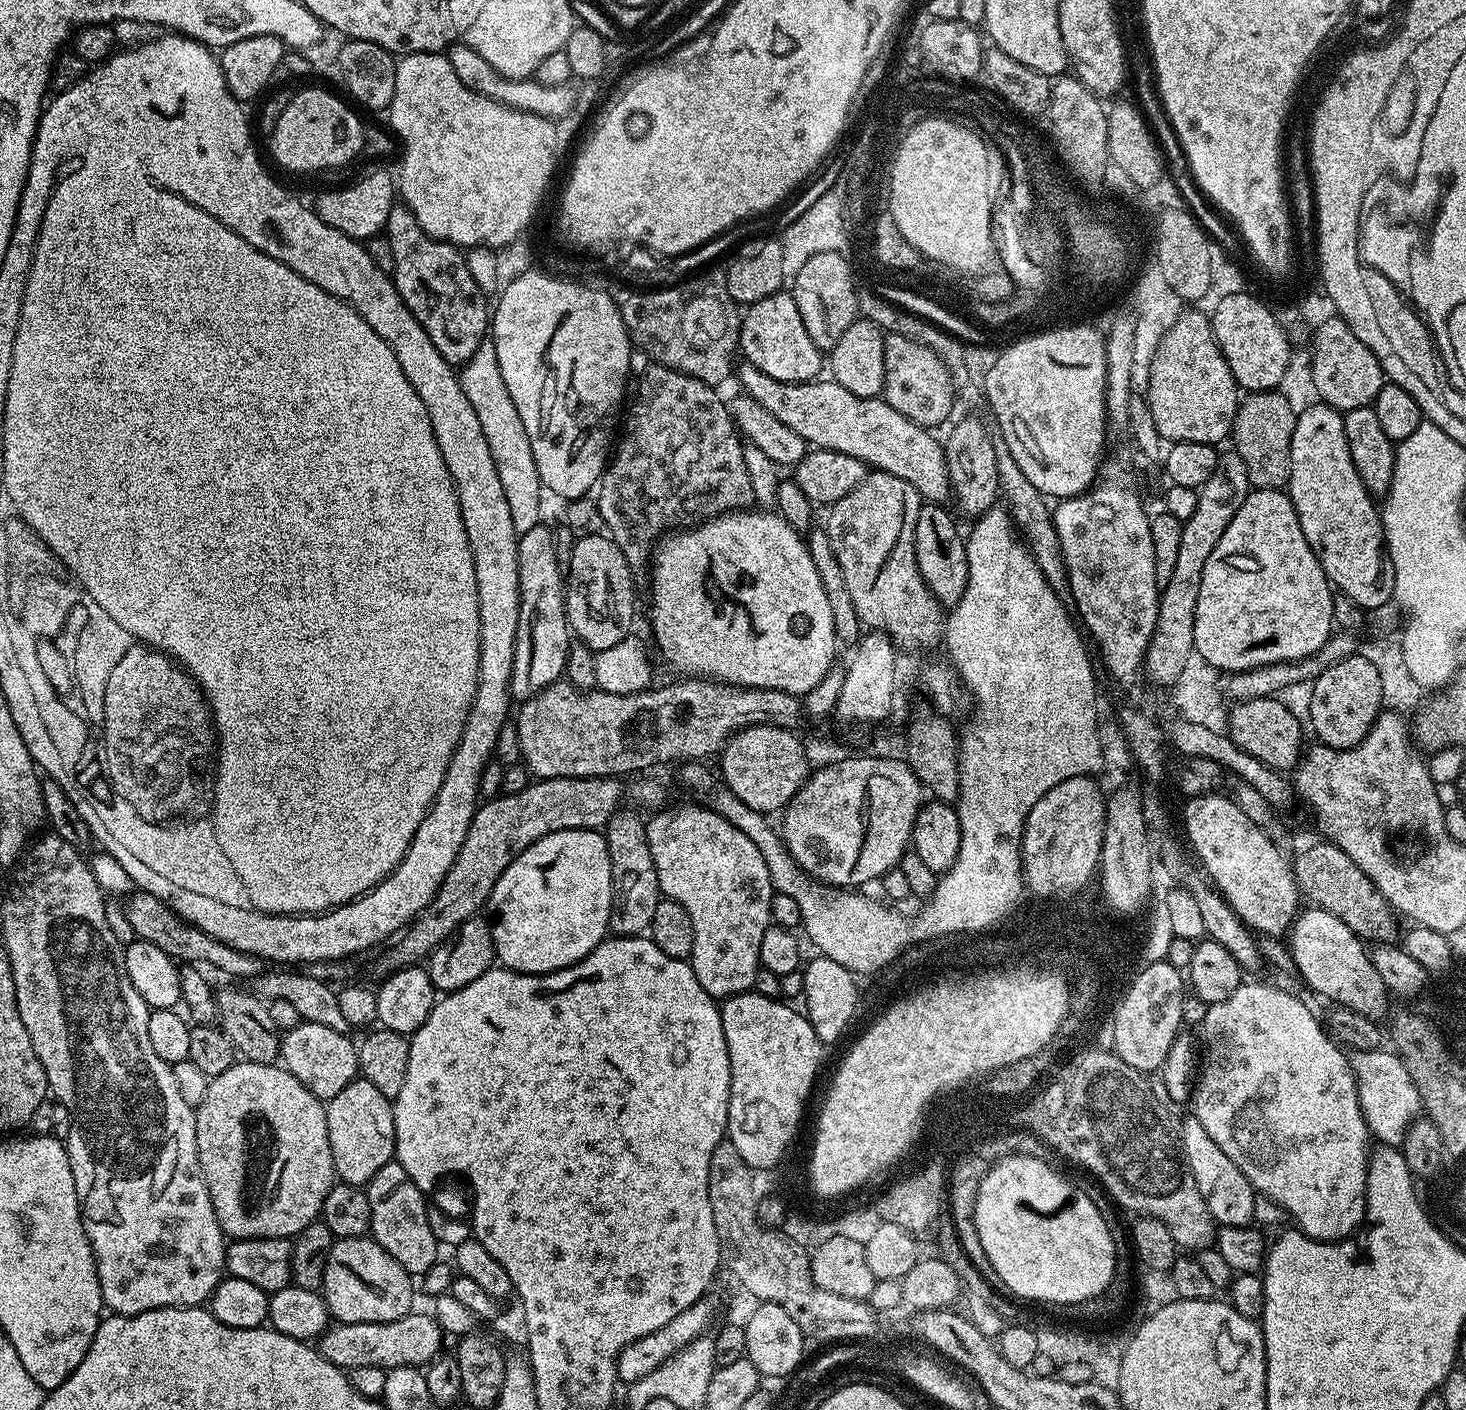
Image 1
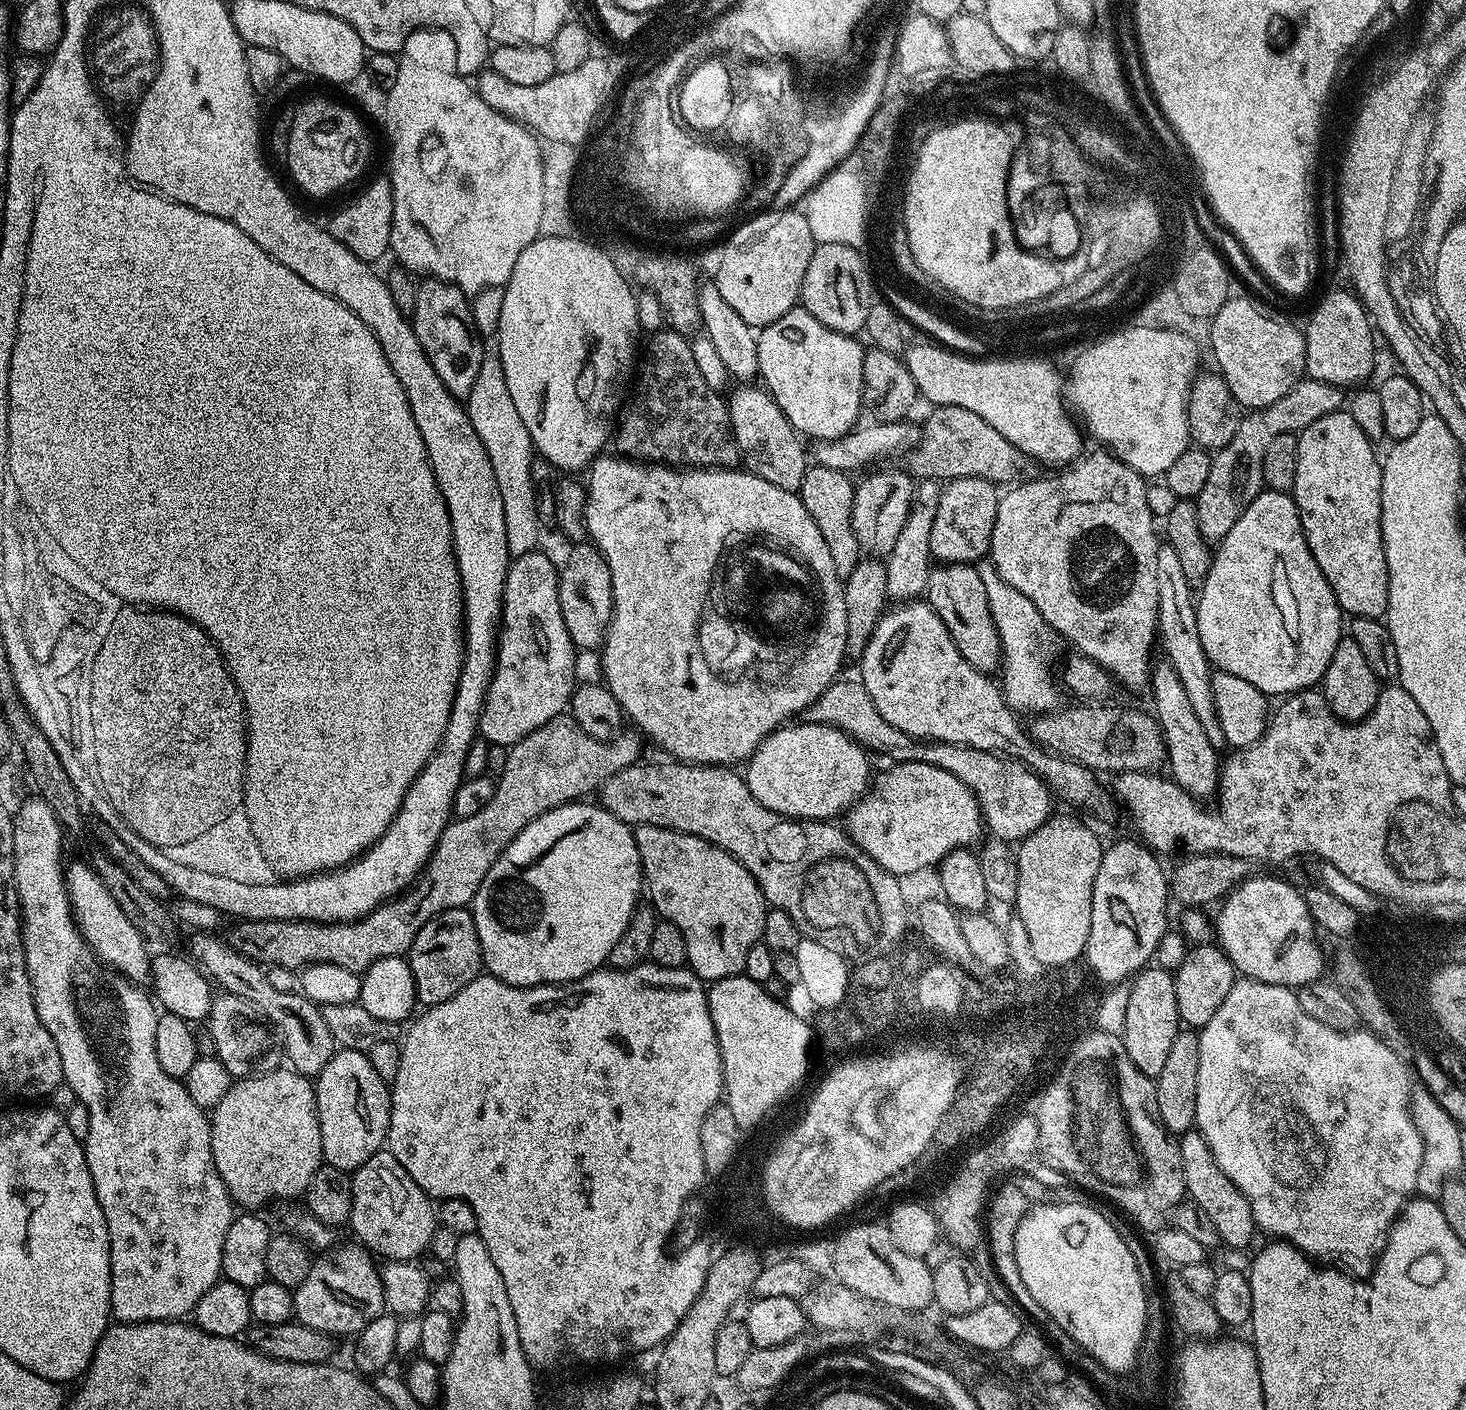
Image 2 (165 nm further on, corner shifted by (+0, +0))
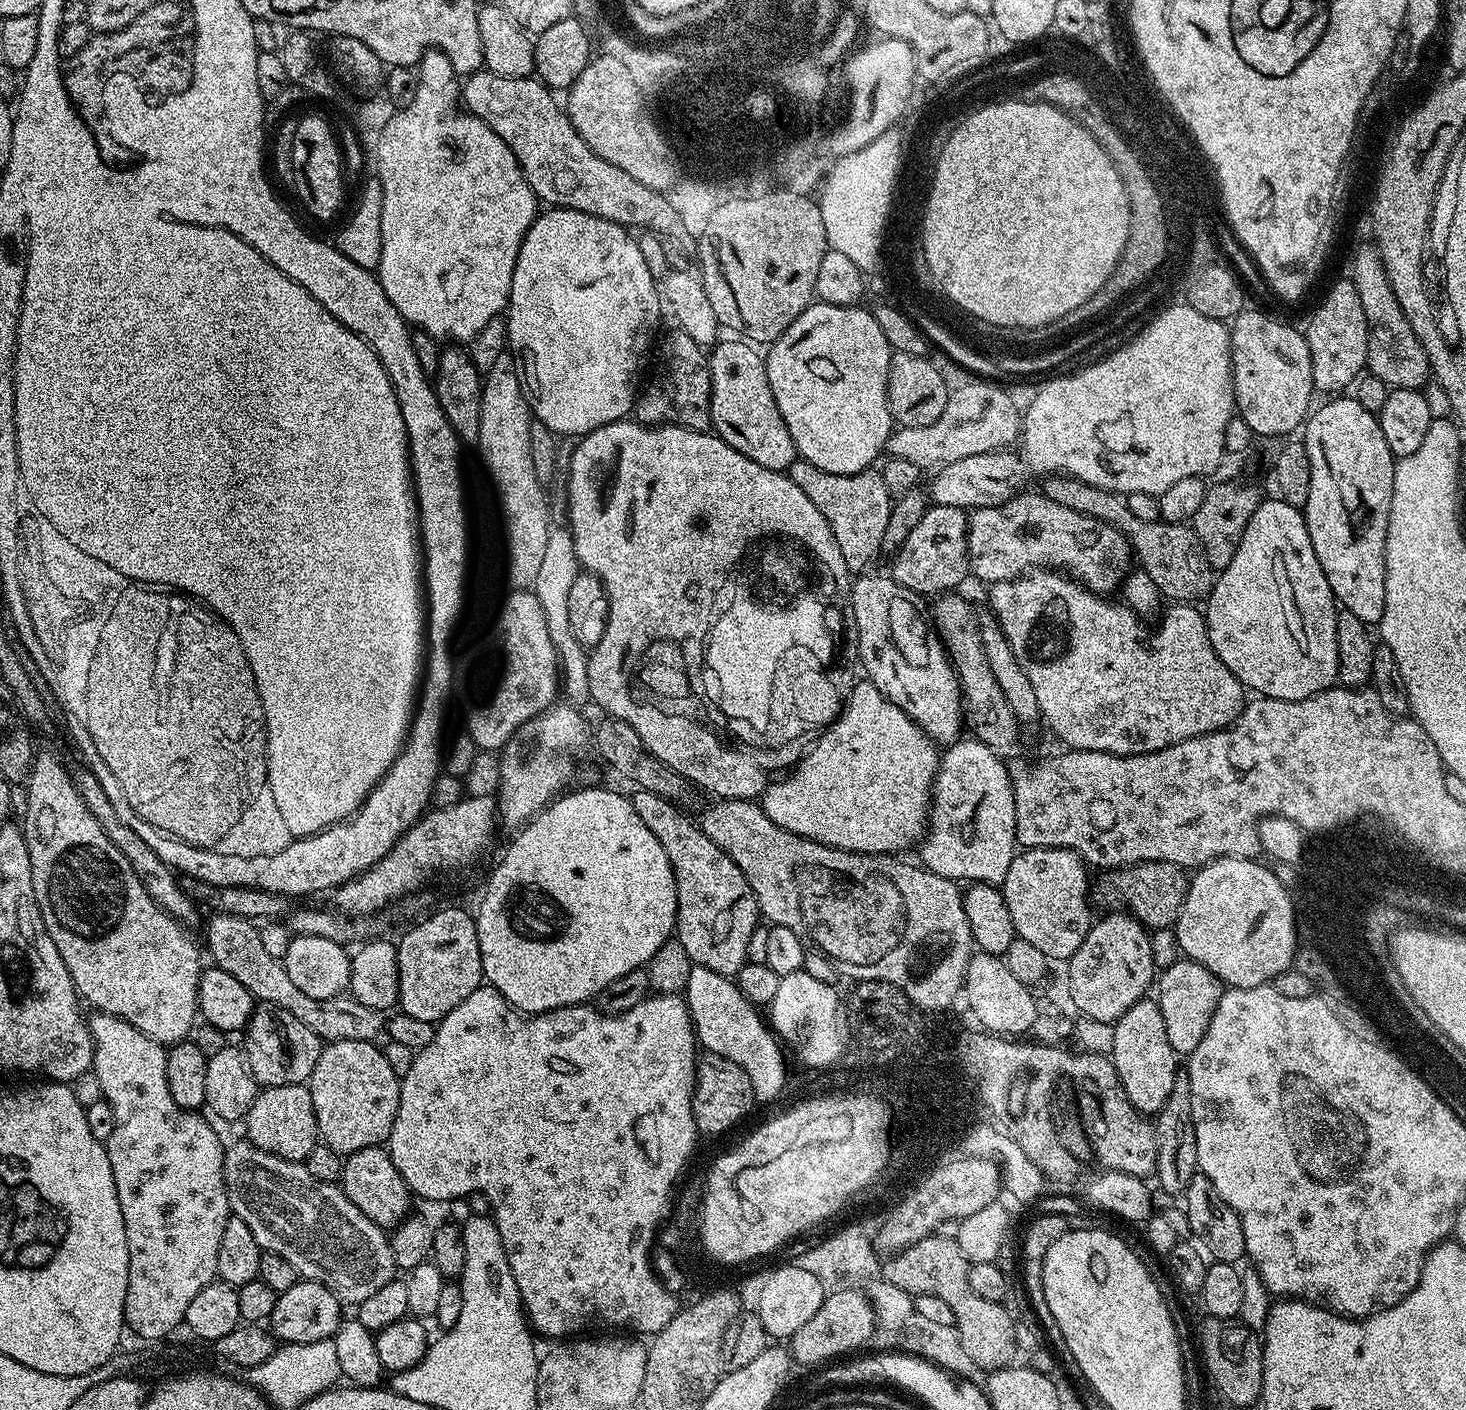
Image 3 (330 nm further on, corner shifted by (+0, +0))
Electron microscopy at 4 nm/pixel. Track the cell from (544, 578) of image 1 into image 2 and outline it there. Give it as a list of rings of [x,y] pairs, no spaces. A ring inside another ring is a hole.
[[[543,550],[527,552],[509,563],[496,673],[492,675],[480,715],[479,735],[489,744],[514,745],[569,707],[578,684],[575,676],[578,649],[566,630],[566,622],[562,622],[559,581],[557,561],[552,561]]]

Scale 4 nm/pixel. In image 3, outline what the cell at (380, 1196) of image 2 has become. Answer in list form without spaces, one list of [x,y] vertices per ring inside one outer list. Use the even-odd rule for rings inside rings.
[[[387,1147],[358,1150],[347,1156],[339,1183],[346,1198],[350,1198],[350,1202],[354,1202],[354,1206],[358,1206],[358,1210],[362,1210],[362,1214],[366,1214],[366,1218],[370,1218],[370,1222],[379,1228],[391,1230],[413,1211],[412,1191],[406,1186],[402,1174],[398,1174],[398,1166],[394,1166]]]

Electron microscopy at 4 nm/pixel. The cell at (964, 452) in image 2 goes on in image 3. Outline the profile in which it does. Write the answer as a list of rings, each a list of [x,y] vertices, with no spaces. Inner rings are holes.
[[[1053,474],[1043,484],[1045,497],[1058,502],[1058,506],[1070,506],[1070,510],[1078,510],[1080,514],[1113,524],[1127,538],[1139,567],[1150,574],[1150,579],[1154,586],[1158,586],[1165,601],[1200,602],[1212,591],[1214,569],[1206,558],[1198,534],[1188,524],[1168,524],[1161,519],[1138,522],[1134,514],[1130,514],[1127,499],[1121,493],[1090,486],[1090,482],[1082,482],[1073,476]]]

